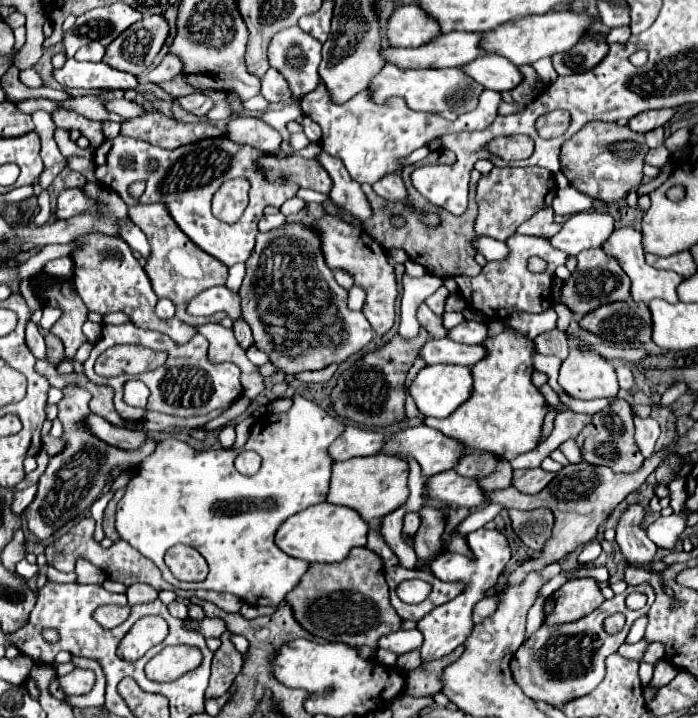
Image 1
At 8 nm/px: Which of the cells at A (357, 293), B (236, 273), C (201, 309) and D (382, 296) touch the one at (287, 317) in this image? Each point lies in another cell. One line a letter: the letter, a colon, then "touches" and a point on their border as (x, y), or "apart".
A: touches (347, 304)
B: touches (243, 276)
C: touches (241, 303)
D: touches (321, 247)

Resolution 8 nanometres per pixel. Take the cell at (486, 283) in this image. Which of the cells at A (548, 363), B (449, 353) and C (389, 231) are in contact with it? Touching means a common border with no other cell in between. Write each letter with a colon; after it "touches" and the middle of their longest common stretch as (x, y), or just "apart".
A: apart
B: apart
C: touches (468, 275)

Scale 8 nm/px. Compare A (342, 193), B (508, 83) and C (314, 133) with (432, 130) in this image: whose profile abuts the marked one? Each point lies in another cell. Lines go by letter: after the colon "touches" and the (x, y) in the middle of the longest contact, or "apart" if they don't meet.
A: touches (343, 165)
B: touches (493, 89)
C: touches (321, 130)

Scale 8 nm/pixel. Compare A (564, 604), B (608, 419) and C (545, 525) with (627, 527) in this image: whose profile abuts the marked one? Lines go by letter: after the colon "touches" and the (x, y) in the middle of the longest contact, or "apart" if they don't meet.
A: apart
B: apart
C: apart

